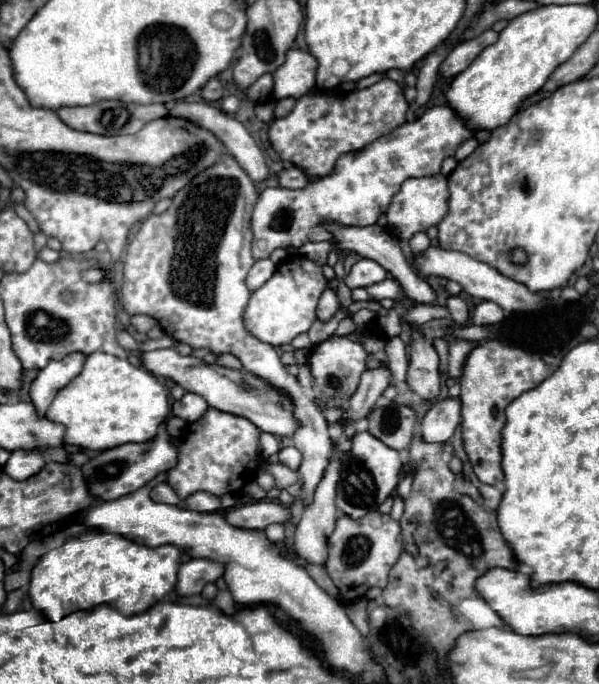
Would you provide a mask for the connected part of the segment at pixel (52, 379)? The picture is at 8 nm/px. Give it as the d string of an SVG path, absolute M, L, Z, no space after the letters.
M70 353L62 361L50 361L44 369L40 369L38 377L30 385L30 397L38 415L44 415L56 393L66 387L74 377L78 377L86 357L88 355L84 353Z

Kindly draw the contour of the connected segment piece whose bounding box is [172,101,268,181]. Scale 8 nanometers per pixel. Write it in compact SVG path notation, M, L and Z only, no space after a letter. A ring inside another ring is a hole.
M178 101L178 103L172 107L172 115L174 115L174 117L188 119L188 121L196 123L198 127L208 129L210 133L214 133L214 135L222 141L222 145L236 157L236 161L238 161L238 163L242 165L242 169L250 175L252 181L262 181L262 179L268 177L268 167L266 167L266 163L264 163L262 151L258 149L258 145L254 143L254 139L252 139L252 135L246 131L246 127L244 127L240 121L236 121L232 115L228 115L228 113L224 113L224 111L220 111L220 109L212 107L212 105L208 105L208 103L204 103L204 101L200 101L200 103Z

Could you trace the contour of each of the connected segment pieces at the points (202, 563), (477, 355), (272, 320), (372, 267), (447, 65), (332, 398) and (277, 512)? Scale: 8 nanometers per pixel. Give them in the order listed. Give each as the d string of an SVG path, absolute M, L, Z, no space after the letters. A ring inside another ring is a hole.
M190 559L178 569L178 595L198 595L202 587L210 581L216 581L222 575L222 565L208 559Z
M500 341L480 343L468 357L464 365L464 375L460 379L462 393L462 441L464 451L474 467L476 477L482 483L498 483L504 473L500 467L500 429L504 427L504 409L520 397L522 393L538 387L548 377L548 367L542 359L530 357L518 347L508 347Z
M300 255L286 259L278 265L276 273L260 289L252 293L244 309L244 327L256 339L266 341L268 345L288 345L296 335L306 333L310 325L316 321L316 305L324 289L326 279L322 275L322 267Z
M360 259L352 271L346 275L346 285L350 289L356 289L356 287L368 287L372 283L380 283L388 277L386 269L382 265L378 265L376 261L372 259Z
M486 29L478 37L472 37L472 39L458 43L440 67L442 77L454 77L454 75L462 73L474 61L474 57L478 57L478 53L486 45L494 45L494 41L498 41L498 33L494 29Z
M330 337L312 349L310 369L314 395L328 407L342 407L354 395L360 383L360 375L366 371L366 351L358 341L350 341L348 337Z
M254 501L224 511L224 517L234 527L264 529L270 523L286 523L290 519L290 509L276 501Z

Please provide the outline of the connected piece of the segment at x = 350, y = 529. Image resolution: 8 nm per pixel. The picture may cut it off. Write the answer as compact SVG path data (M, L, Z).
M378 511L368 513L366 517L352 519L340 517L336 521L334 533L328 537L328 563L326 571L340 589L340 599L350 603L360 599L366 589L370 587L386 587L388 573L392 565L398 561L402 553L402 533L398 521L390 515L382 515Z

